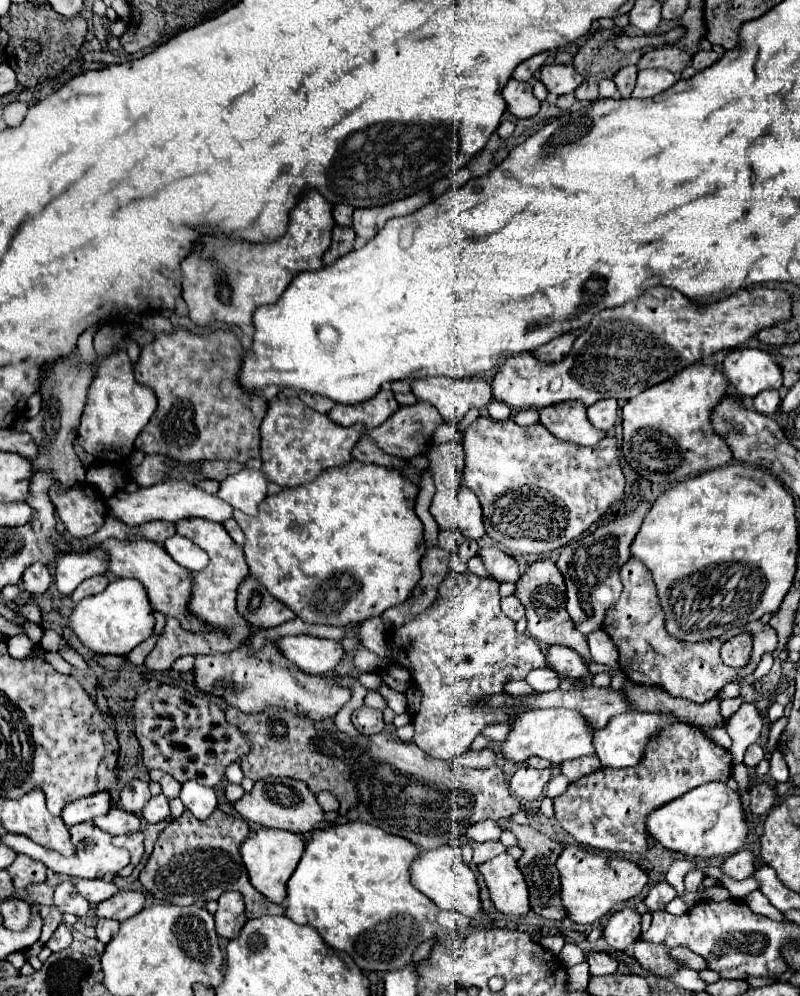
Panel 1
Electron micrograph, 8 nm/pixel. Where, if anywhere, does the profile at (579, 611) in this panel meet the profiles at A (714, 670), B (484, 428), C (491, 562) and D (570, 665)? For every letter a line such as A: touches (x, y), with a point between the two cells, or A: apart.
A: touches (620, 592)
B: touches (575, 540)
C: apart
D: apart

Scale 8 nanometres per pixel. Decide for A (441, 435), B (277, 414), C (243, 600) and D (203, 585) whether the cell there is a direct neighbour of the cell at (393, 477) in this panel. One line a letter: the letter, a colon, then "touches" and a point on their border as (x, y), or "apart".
A: apart
B: touches (317, 475)
C: touches (272, 595)
D: touches (245, 560)

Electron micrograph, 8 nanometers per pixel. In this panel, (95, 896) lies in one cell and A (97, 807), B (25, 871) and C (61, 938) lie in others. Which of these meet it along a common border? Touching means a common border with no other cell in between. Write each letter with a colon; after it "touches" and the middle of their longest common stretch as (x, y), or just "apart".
A: apart
B: apart
C: apart

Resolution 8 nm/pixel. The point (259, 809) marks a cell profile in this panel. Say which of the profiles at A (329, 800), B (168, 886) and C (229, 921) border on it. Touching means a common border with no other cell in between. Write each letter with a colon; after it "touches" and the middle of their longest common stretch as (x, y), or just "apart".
A: touches (318, 804)
B: touches (241, 816)
C: apart

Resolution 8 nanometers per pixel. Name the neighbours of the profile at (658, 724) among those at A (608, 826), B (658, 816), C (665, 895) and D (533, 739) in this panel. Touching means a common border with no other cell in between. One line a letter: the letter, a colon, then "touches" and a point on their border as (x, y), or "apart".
A: touches (643, 751)
B: apart
C: apart
D: touches (593, 741)

